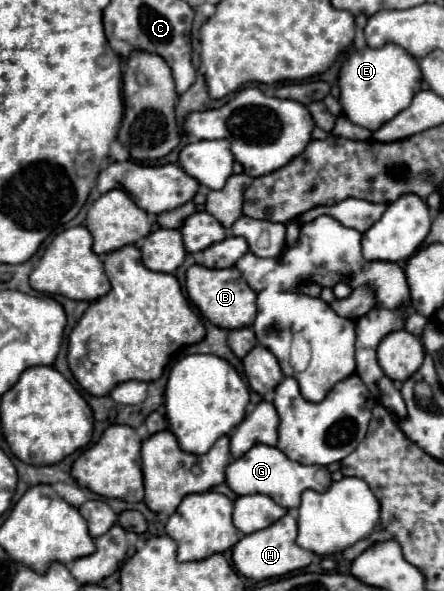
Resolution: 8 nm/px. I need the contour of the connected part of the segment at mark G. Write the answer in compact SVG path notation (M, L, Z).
M256 444L226 468L226 484L236 494L266 494L274 502L290 510L300 506L300 496L304 490L326 492L332 484L332 478L326 466L304 466L286 458L286 454L282 454L276 446Z

